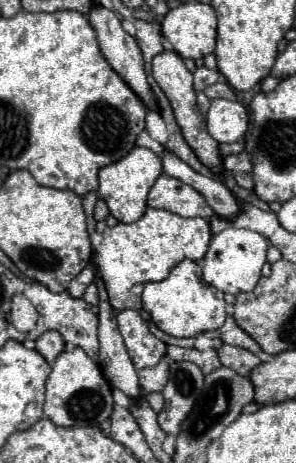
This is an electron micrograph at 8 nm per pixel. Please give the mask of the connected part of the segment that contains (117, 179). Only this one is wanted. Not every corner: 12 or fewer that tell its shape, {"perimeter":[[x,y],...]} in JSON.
{"perimeter":[[133,147],[99,171],[99,197],[121,223],[147,211],[161,157]]}

